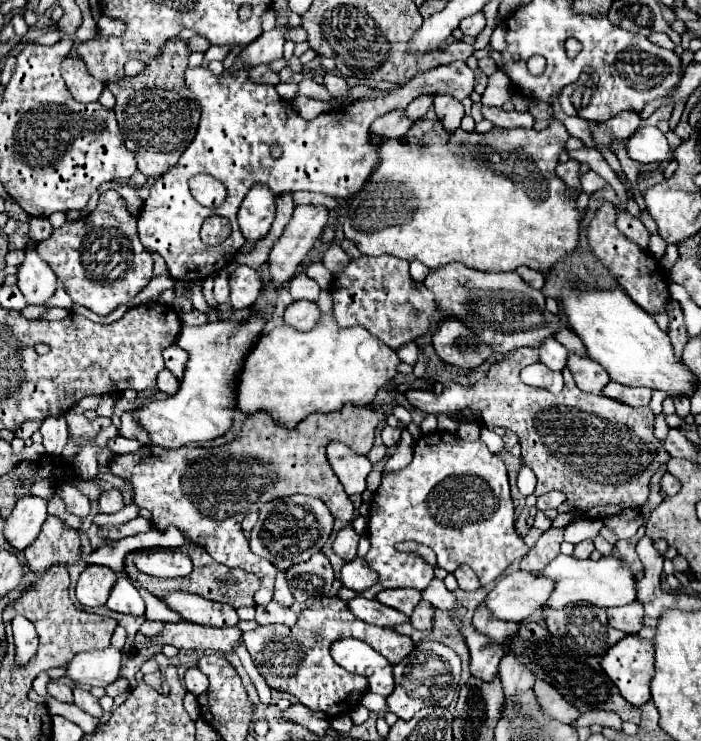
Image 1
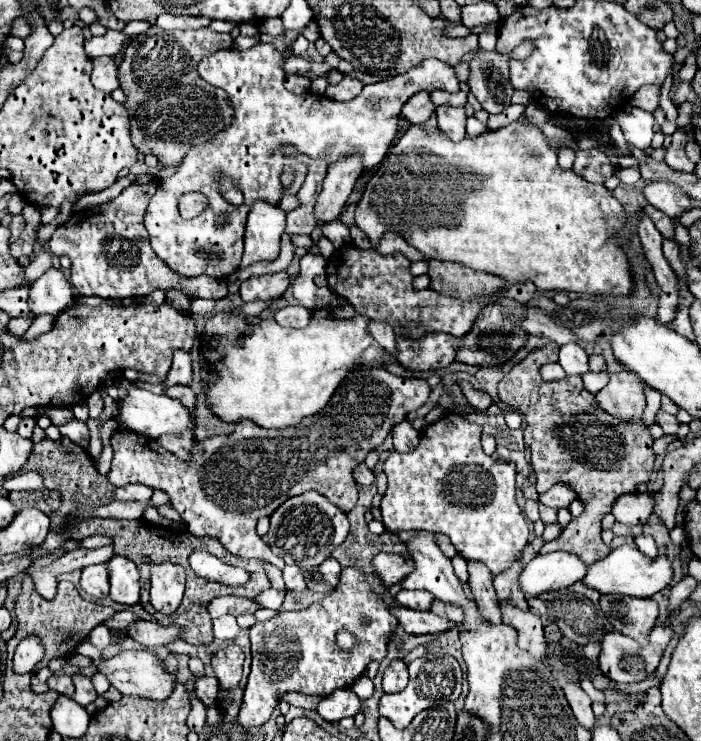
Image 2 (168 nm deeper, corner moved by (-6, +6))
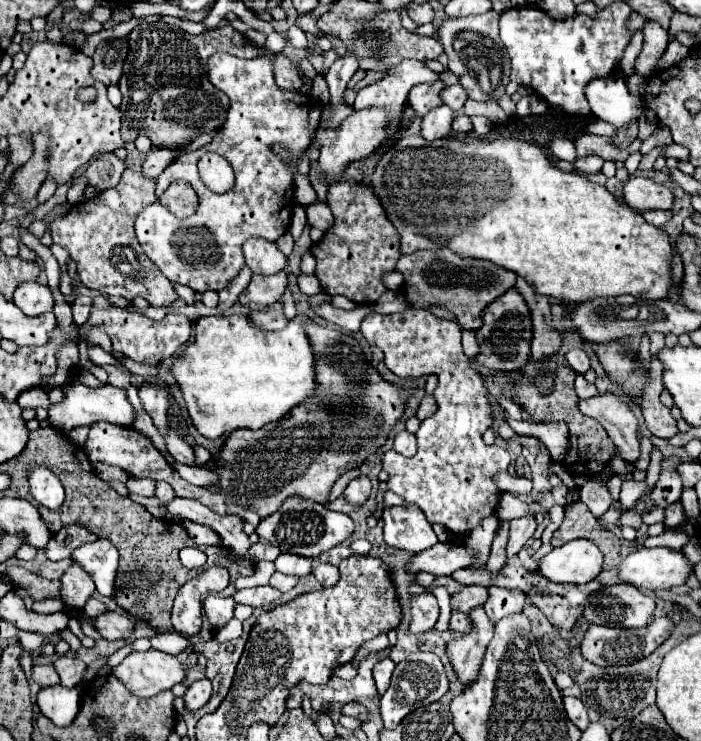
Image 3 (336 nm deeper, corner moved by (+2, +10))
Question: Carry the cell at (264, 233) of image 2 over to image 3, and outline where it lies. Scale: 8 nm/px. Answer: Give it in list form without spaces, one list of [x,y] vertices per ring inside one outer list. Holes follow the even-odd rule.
[[[260,236],[248,238],[242,250],[244,250],[246,264],[254,274],[276,274],[286,264],[286,256],[278,250],[278,246]]]

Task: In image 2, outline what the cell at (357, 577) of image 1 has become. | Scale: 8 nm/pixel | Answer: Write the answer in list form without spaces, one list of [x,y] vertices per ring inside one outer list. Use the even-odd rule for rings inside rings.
[[[382,552],[374,558],[374,568],[386,586],[394,586],[394,584],[400,584],[400,580],[404,580],[416,566],[412,558]]]

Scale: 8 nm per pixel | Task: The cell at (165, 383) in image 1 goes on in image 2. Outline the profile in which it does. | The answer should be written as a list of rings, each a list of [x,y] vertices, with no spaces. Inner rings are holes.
[[[172,386],[172,388],[168,388],[168,396],[180,400],[184,404],[184,408],[188,408],[190,412],[194,412],[196,398],[194,398],[194,392],[188,386]]]

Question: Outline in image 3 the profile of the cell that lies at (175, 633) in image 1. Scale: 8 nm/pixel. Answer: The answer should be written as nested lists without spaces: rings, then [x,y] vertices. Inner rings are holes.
[[[106,612],[94,620],[94,628],[106,638],[106,640],[126,640],[134,632],[132,620],[118,612]]]

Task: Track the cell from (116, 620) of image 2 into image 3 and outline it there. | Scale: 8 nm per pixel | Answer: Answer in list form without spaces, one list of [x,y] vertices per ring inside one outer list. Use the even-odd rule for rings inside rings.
[[[90,598],[88,602],[86,602],[86,606],[84,606],[84,614],[88,616],[88,618],[98,618],[100,614],[104,614],[104,612],[108,612],[108,608],[100,602],[100,600],[96,600],[96,598]]]

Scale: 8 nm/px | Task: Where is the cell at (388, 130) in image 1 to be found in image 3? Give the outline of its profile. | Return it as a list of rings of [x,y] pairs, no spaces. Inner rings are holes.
[[[440,82],[440,84],[418,84],[416,88],[412,88],[412,92],[408,96],[410,108],[418,116],[424,116],[428,110],[440,106],[442,104],[440,88],[444,88],[444,82]]]

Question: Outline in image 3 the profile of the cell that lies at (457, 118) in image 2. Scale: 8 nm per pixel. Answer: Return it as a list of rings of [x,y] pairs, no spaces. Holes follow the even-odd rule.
[[[442,104],[438,108],[432,108],[424,118],[422,118],[422,136],[432,142],[436,138],[446,138],[452,132],[452,120],[454,112]]]

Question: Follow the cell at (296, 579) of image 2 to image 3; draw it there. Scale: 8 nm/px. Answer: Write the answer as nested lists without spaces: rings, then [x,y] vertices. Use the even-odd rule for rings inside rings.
[[[280,554],[274,564],[278,572],[296,578],[304,578],[312,570],[312,560],[304,560],[304,556],[292,556],[292,554]]]

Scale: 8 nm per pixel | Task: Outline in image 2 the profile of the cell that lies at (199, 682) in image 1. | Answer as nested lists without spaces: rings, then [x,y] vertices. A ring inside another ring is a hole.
[[[210,676],[198,678],[198,682],[196,682],[196,696],[208,706],[216,704],[216,700],[218,700],[218,680],[210,678]]]

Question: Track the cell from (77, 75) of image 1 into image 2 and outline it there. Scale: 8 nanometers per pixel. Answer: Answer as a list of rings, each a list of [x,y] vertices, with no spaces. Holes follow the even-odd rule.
[[[112,56],[94,58],[92,84],[96,84],[96,89],[110,94],[119,88],[118,67],[119,62],[114,60]]]

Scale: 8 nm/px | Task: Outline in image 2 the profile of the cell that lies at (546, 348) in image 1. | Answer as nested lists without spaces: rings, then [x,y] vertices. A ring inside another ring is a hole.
[[[578,344],[560,346],[560,366],[566,374],[586,374],[588,372],[588,354]]]

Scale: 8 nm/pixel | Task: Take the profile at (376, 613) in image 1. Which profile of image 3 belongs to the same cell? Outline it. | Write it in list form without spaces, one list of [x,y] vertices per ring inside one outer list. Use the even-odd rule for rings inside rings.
[[[452,612],[452,616],[450,616],[450,630],[454,630],[454,632],[466,632],[468,630],[468,614]]]

